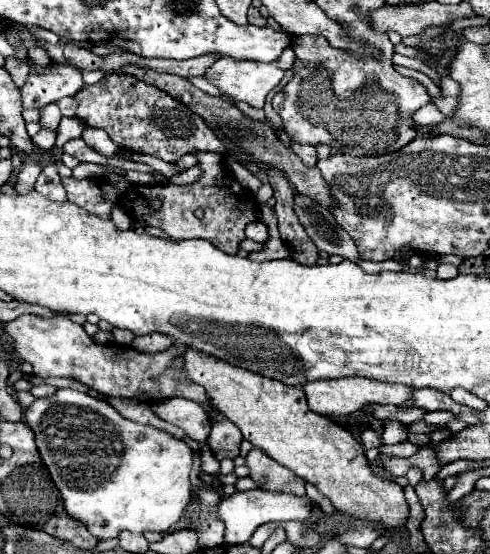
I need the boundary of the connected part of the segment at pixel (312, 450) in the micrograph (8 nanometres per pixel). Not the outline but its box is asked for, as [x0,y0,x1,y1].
[181,348,409,530]

